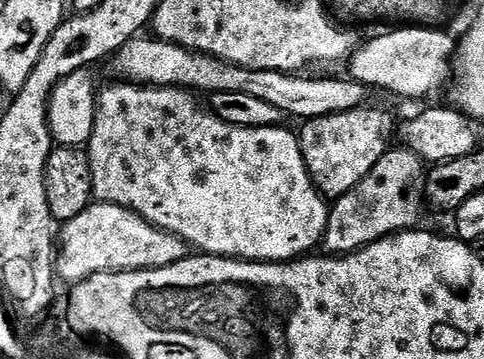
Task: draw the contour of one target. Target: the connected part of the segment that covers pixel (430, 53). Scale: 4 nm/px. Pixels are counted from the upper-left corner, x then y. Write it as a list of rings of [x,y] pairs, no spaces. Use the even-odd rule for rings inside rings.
[[[403,25],[400,31],[391,31],[388,35],[379,35],[356,50],[349,60],[350,78],[364,83],[369,89],[375,87],[379,91],[388,91],[391,95],[400,95],[403,99],[427,99],[435,95],[443,86],[453,79],[453,60],[457,55],[457,39],[446,35],[443,29],[425,27],[422,25]]]

